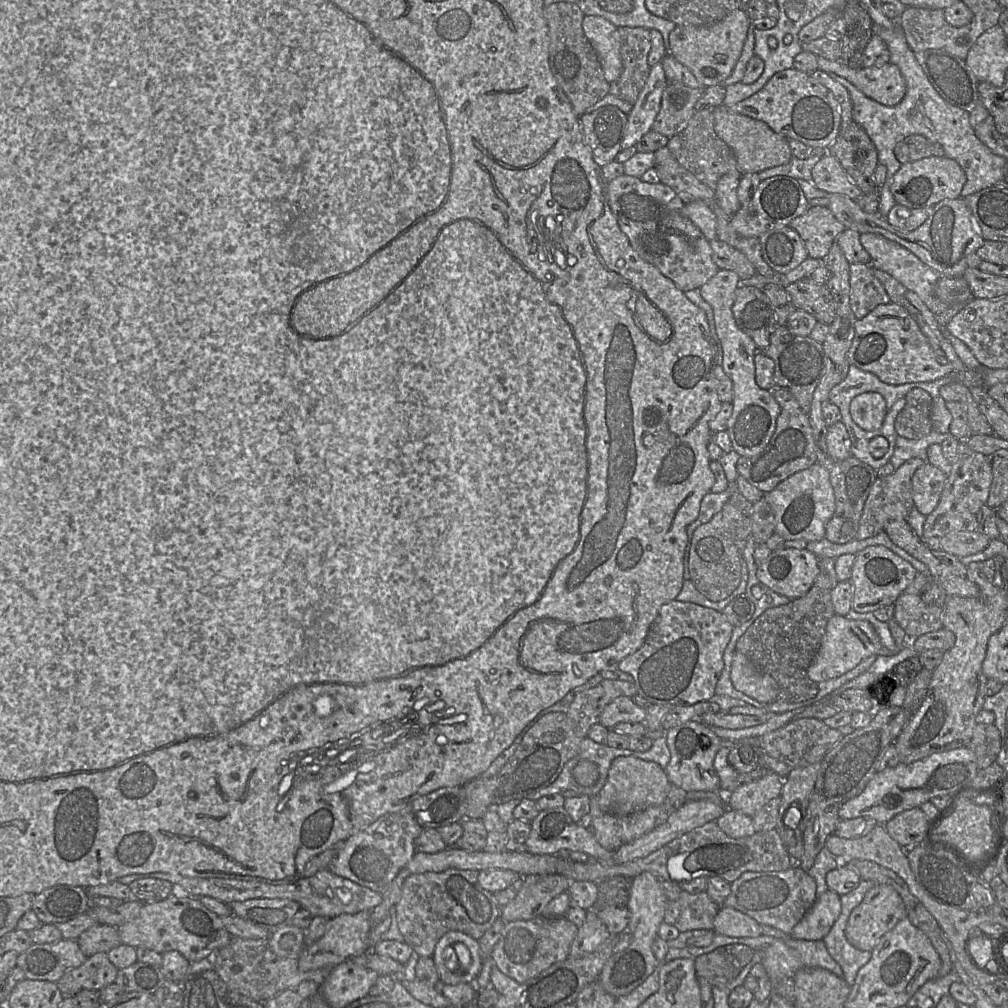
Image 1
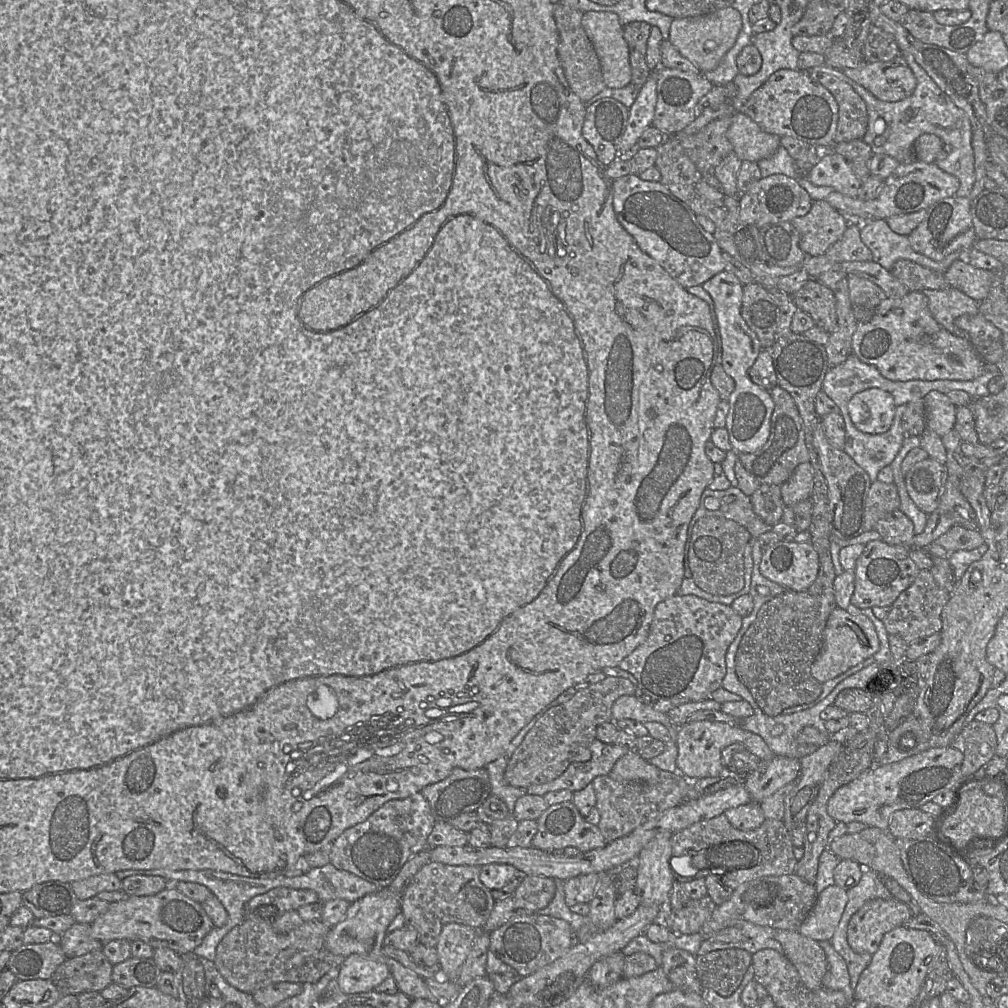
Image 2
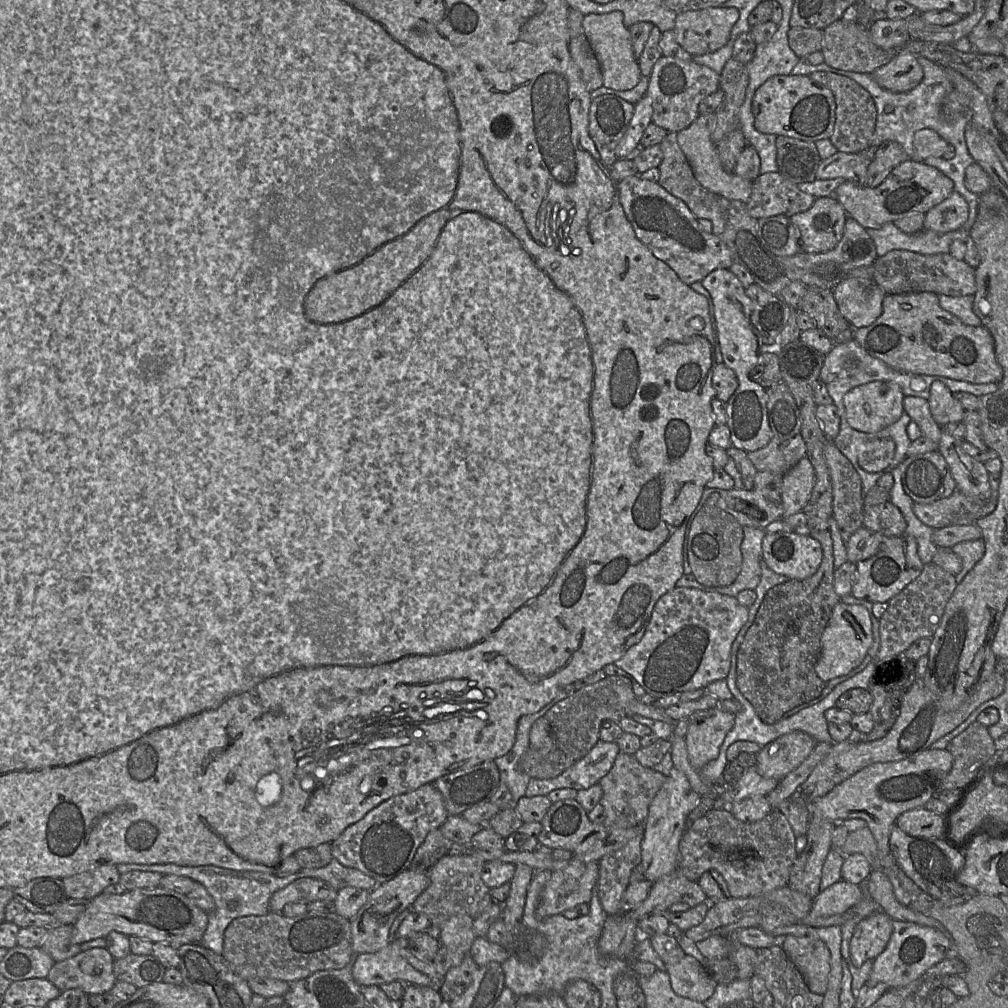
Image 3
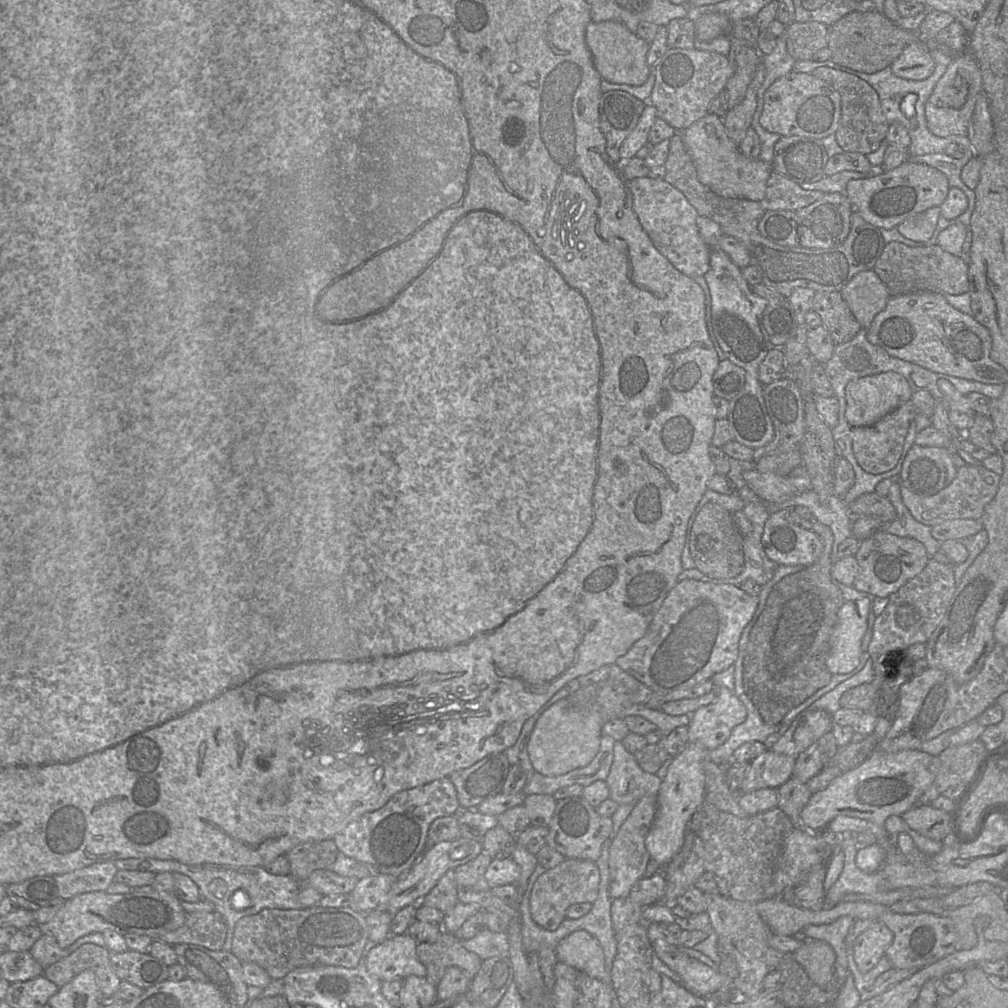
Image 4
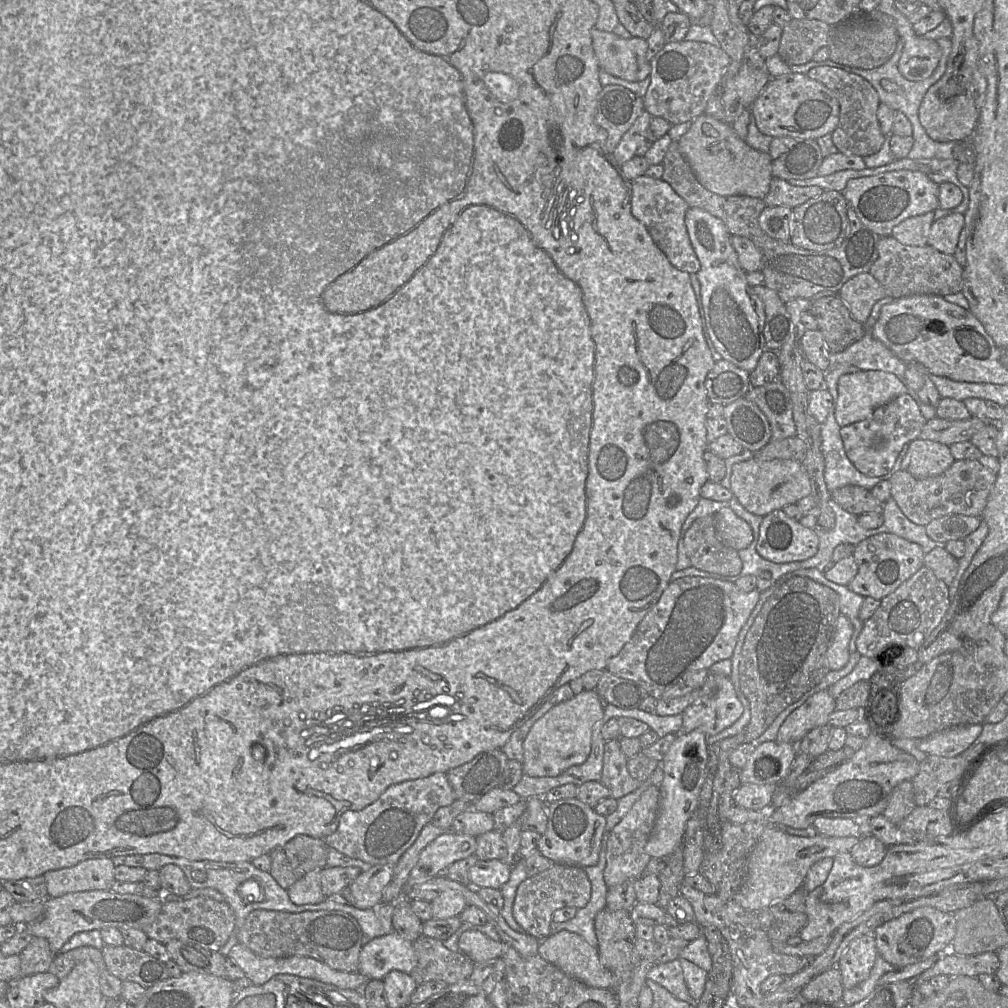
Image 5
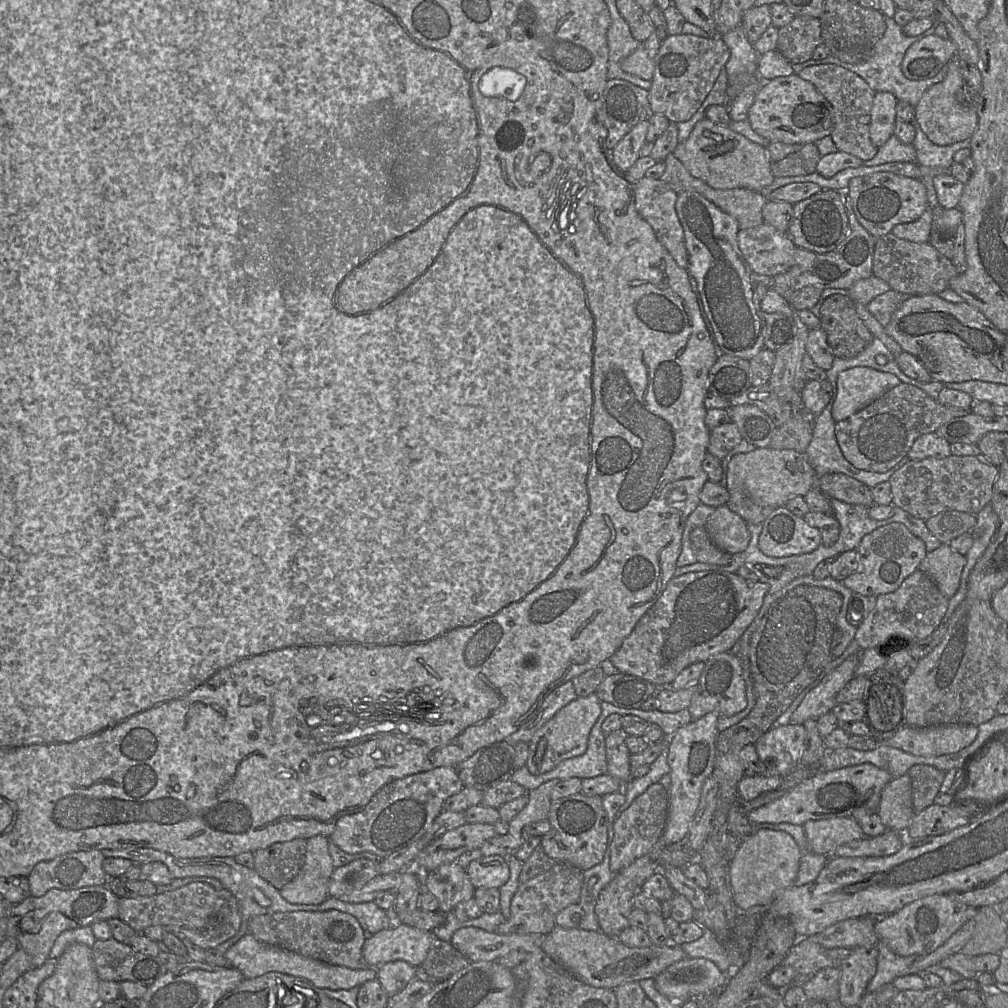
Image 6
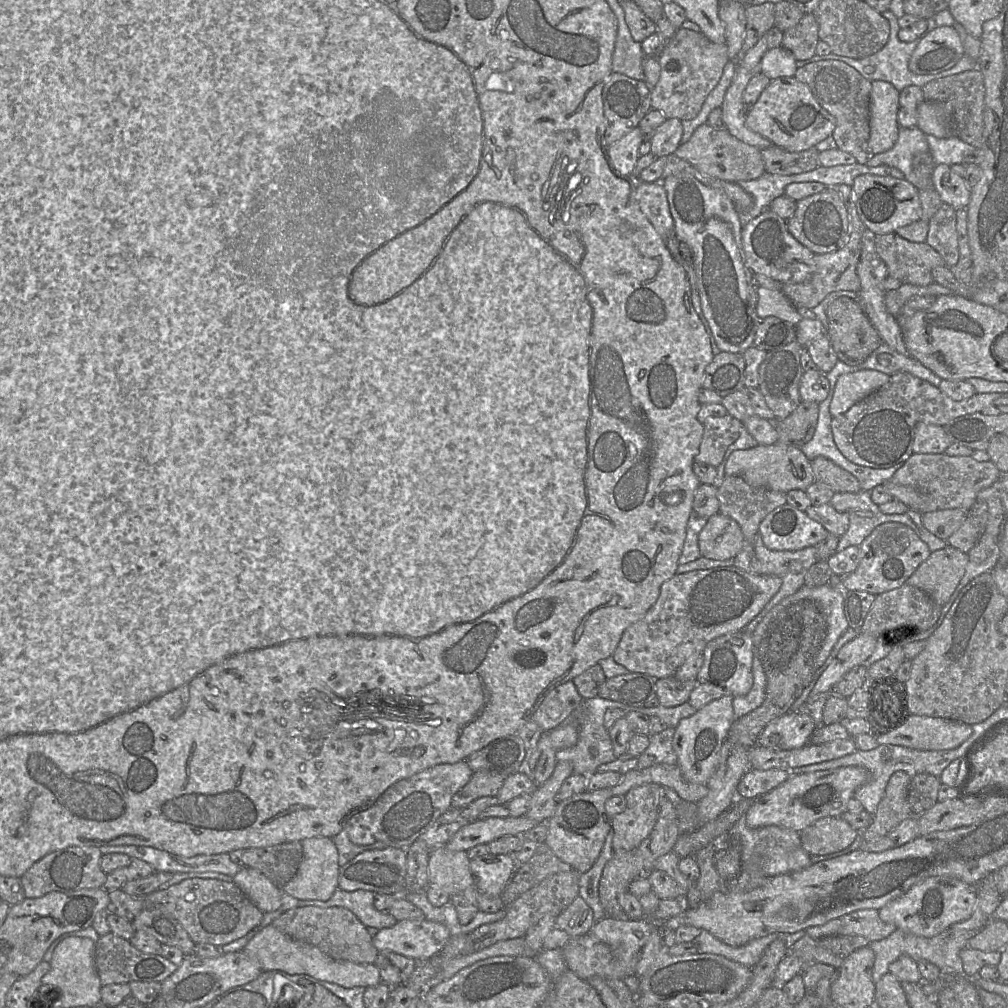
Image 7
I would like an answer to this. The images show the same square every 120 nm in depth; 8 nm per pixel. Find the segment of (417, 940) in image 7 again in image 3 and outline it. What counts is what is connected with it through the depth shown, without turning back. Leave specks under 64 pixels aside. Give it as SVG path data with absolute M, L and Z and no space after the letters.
M393 937L386 947L377 952L358 954L352 968L354 980L364 986L381 986L385 983L401 981L406 985L413 984L417 986L437 987L427 975L413 968L401 956L402 947L407 947L407 939Z

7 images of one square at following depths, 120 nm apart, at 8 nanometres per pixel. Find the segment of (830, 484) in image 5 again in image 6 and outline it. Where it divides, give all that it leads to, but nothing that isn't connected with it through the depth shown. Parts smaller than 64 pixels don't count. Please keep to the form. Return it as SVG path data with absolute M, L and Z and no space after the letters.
M834 388L828 404L814 419L812 439L804 453L816 475L842 473L863 482L869 488L889 481L892 474L909 461L908 456L885 473L859 470L851 465L843 456L835 435L836 422L832 417L832 406L835 398Z

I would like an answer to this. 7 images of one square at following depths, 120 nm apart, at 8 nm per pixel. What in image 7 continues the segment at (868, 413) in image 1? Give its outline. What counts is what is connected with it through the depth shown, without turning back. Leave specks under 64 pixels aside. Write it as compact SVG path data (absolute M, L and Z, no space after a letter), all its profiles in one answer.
M860 370L838 377L829 406L832 417L848 411L853 405L885 385L890 376L876 370Z

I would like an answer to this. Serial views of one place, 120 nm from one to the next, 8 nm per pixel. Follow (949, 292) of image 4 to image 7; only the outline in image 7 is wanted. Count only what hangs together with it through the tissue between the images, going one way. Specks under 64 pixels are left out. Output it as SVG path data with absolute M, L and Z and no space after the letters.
M896 232L875 236L875 249L888 269L888 276L902 284L927 286L933 283L932 270L944 266L941 255L926 242L912 242Z

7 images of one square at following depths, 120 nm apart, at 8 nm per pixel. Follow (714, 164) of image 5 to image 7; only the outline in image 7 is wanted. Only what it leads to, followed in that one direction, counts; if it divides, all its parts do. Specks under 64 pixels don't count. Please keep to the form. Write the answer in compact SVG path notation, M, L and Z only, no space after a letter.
M708 123L700 125L690 139L674 152L679 158L692 164L702 174L728 182L754 180L765 173L761 150L740 141L725 129L715 129Z

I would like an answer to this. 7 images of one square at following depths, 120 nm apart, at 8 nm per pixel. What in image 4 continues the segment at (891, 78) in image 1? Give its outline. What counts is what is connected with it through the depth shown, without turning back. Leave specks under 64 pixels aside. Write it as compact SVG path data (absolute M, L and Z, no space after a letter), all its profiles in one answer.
M921 40L907 45L891 64L895 76L907 80L922 81L935 68L935 62L925 43Z

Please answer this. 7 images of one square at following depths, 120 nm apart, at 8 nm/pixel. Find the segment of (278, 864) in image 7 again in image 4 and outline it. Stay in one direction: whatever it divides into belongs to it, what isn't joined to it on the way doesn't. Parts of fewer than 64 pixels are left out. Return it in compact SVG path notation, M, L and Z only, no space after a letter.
M333 840L301 843L285 855L290 863L289 875L298 882L304 882L316 870L328 869L338 855Z

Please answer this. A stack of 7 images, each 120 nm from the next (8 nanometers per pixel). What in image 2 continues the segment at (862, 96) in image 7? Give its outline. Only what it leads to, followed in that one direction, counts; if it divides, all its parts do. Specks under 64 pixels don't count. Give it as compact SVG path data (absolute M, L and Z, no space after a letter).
M810 72L834 96L838 104L838 125L834 144L863 139L868 128L868 113L864 100L848 83L821 72Z

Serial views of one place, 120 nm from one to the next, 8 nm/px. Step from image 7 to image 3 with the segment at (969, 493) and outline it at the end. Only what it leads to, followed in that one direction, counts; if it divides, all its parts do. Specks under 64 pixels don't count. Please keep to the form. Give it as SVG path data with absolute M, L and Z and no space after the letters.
M989 473L990 498L986 503L975 503L958 490L929 504L914 503L913 511L918 519L934 530L974 524L995 510L998 499L1000 473Z

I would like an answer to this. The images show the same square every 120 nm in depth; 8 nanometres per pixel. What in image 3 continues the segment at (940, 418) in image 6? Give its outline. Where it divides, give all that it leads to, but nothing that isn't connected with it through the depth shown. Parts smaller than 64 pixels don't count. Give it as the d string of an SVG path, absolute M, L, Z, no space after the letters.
M891 438L871 440L860 445L857 459L860 467L869 473L886 469L895 455L896 445Z

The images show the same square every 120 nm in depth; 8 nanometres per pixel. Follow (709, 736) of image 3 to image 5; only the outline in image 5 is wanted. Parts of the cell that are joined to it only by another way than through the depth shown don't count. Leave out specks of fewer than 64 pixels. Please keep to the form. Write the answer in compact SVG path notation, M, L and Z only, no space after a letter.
M709 673L699 698L682 713L681 733L700 730L706 736L718 734L736 722L743 713L730 677Z

